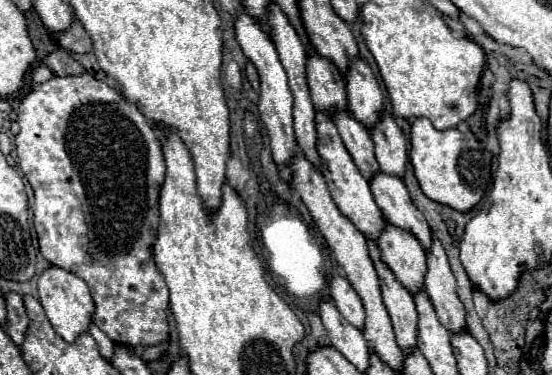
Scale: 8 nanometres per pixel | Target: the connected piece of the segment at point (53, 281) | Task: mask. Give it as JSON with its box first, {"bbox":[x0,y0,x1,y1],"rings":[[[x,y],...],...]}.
{"bbox":[38,267,94,343],"rings":[[[50,267],[38,279],[38,293],[40,293],[40,303],[46,311],[46,317],[50,319],[54,331],[64,341],[74,343],[78,335],[88,331],[88,325],[92,323],[92,313],[94,313],[94,301],[90,297],[88,285],[80,277],[76,277],[66,269]]]}

